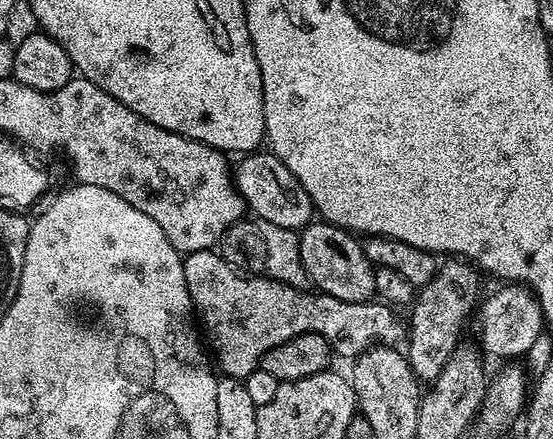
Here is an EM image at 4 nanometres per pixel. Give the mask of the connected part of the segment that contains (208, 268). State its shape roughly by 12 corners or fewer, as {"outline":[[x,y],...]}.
{"outline":[[214,249],[185,284],[229,378],[320,334],[338,357],[405,338],[392,307],[244,276]]}

